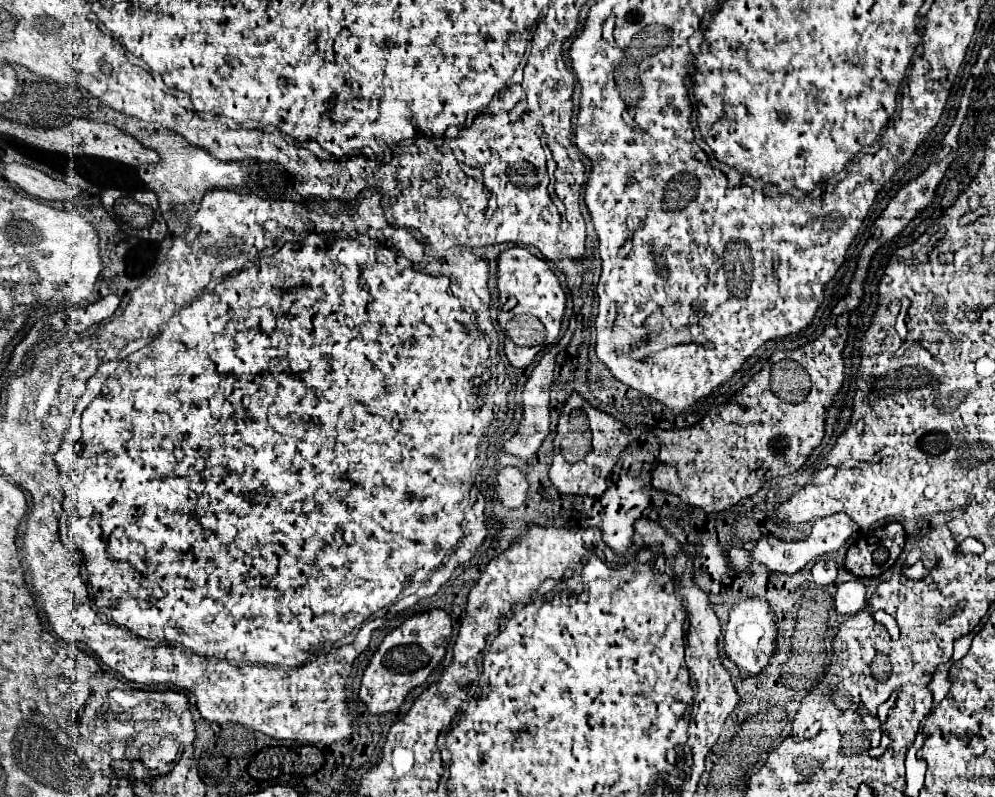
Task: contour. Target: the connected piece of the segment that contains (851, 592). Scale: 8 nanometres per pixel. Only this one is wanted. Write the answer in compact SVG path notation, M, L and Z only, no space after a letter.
M859 579L837 585L835 609L841 615L853 615L865 607L865 585Z

